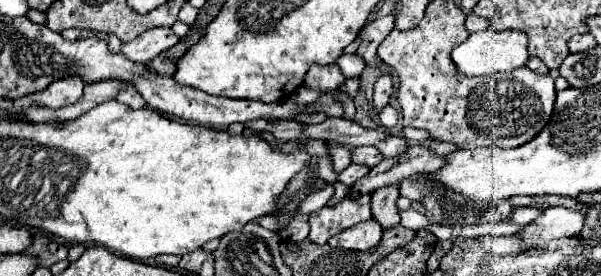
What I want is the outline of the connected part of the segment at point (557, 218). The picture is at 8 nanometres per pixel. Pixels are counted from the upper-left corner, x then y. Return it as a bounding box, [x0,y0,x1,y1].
[518,208,584,248]

